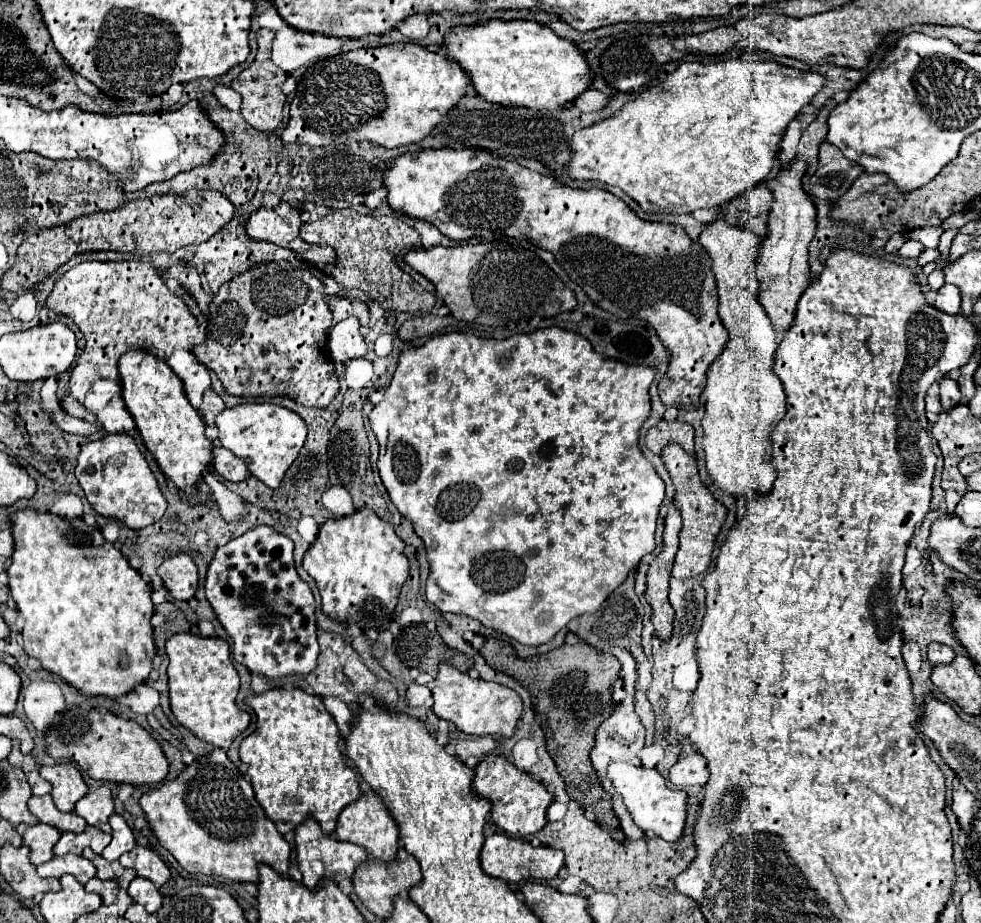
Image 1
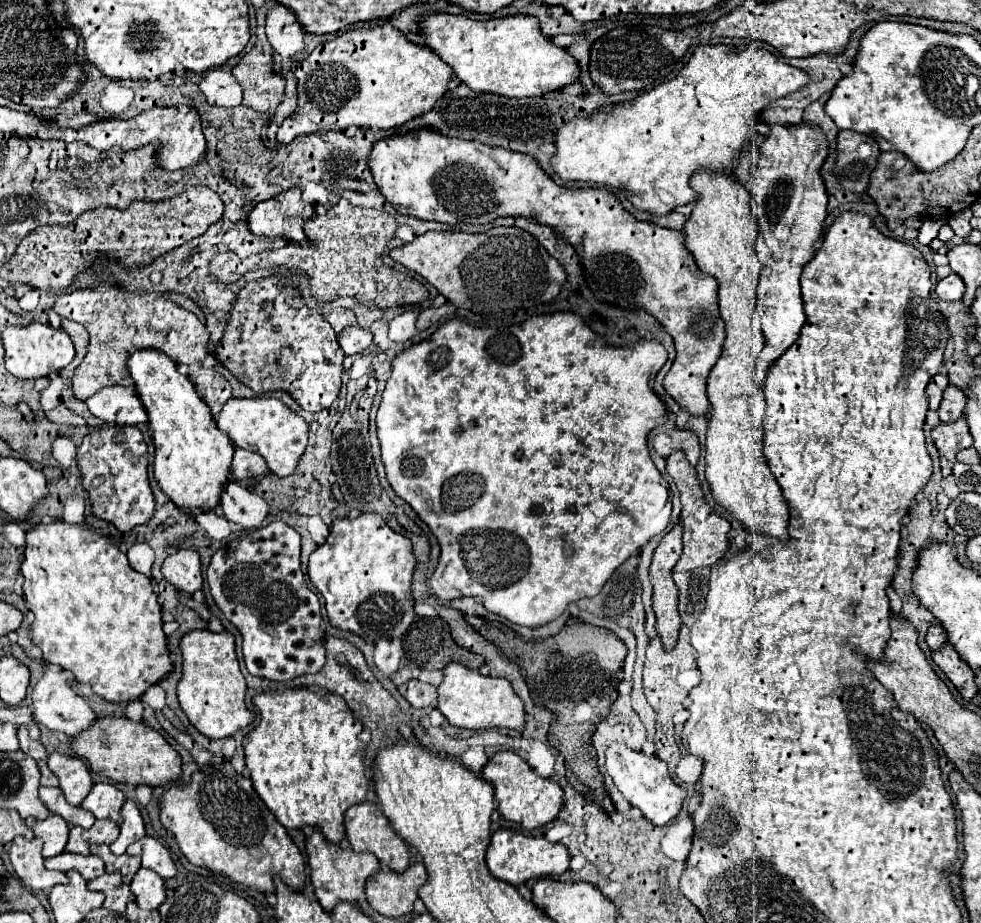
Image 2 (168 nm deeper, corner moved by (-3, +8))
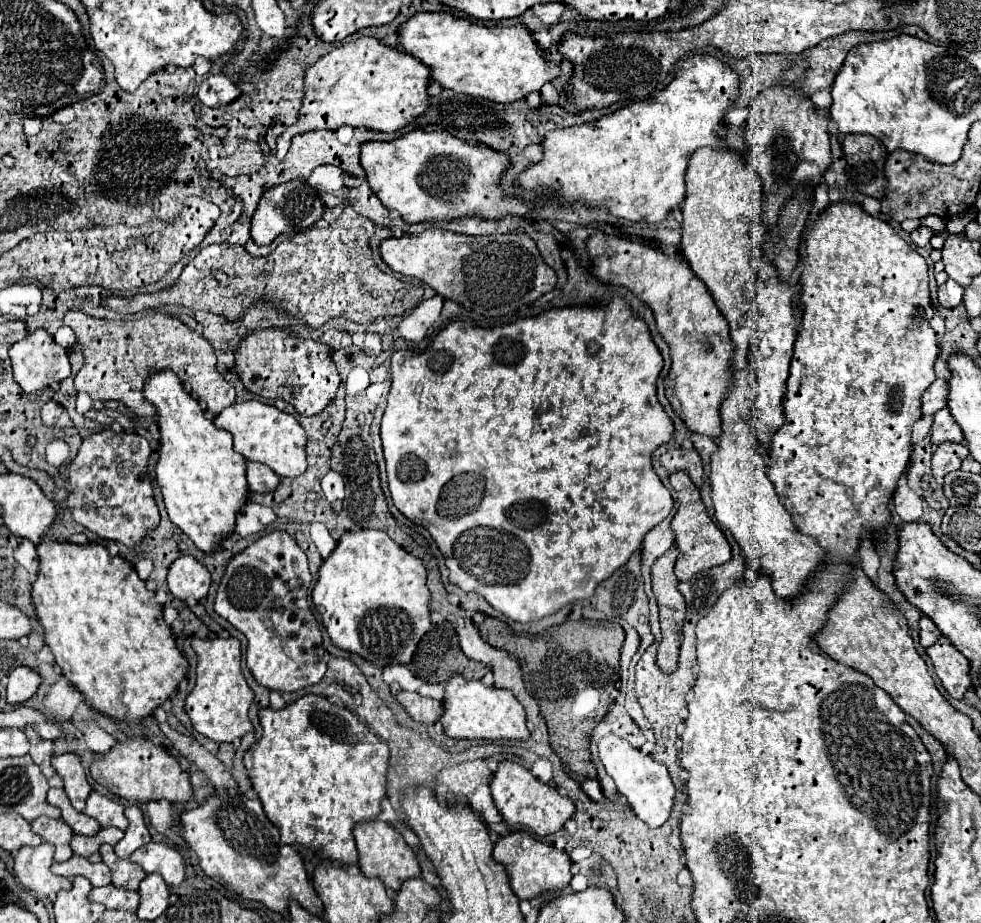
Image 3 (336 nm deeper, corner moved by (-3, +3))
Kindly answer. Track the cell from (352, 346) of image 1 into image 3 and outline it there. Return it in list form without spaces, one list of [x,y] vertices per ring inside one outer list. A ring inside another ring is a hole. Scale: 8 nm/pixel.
[[[366,332],[366,340],[364,340],[364,352],[368,356],[378,356],[382,352],[382,338],[380,334],[372,334],[372,332]]]

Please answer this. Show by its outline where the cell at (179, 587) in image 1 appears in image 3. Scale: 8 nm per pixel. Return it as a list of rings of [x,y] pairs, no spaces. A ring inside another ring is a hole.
[[[192,556],[176,558],[168,572],[168,588],[178,600],[206,598],[210,582],[210,572]]]

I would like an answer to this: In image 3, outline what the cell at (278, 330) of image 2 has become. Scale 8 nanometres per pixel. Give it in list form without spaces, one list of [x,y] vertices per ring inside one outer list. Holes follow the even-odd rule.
[[[280,328],[258,330],[248,334],[236,350],[234,370],[242,378],[244,386],[262,398],[282,398],[296,408],[302,416],[322,412],[332,404],[340,386],[340,376],[330,356],[330,348],[320,340],[302,340]]]

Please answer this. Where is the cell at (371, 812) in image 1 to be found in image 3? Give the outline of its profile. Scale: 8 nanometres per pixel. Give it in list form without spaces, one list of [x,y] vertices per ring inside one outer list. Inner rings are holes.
[[[370,820],[370,822],[362,822],[354,828],[354,838],[356,838],[356,846],[358,846],[358,866],[362,870],[362,874],[366,878],[380,878],[382,884],[392,890],[398,892],[402,882],[408,878],[418,878],[420,876],[420,866],[416,860],[416,854],[412,852],[412,848],[404,842],[404,838],[396,832],[394,826],[380,822],[380,820]]]

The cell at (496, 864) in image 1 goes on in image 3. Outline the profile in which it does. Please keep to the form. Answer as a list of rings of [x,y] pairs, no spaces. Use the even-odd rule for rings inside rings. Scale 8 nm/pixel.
[[[512,832],[508,836],[502,836],[496,846],[494,846],[494,860],[502,862],[510,874],[510,884],[514,894],[520,900],[532,900],[534,896],[540,896],[542,892],[554,892],[562,890],[570,884],[572,874],[570,874],[570,858],[566,852],[544,844],[536,838],[532,838],[528,832]]]

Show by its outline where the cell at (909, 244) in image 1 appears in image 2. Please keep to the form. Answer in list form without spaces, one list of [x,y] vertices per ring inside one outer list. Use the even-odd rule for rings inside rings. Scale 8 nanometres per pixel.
[[[930,217],[930,219],[926,219],[926,221],[922,223],[922,227],[918,229],[916,241],[918,241],[920,245],[928,245],[928,243],[938,235],[938,229],[940,229],[944,223],[946,223],[946,219],[942,219],[942,217]]]

